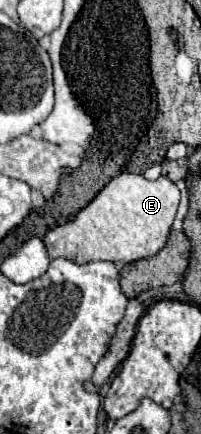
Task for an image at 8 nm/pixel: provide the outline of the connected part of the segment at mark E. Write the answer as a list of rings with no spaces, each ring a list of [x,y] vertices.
[[[122,172],[112,178],[74,220],[60,224],[46,232],[44,244],[50,260],[68,258],[76,264],[90,260],[110,262],[136,262],[154,256],[168,240],[172,220],[180,202],[180,190],[166,176],[146,180],[142,174]]]

